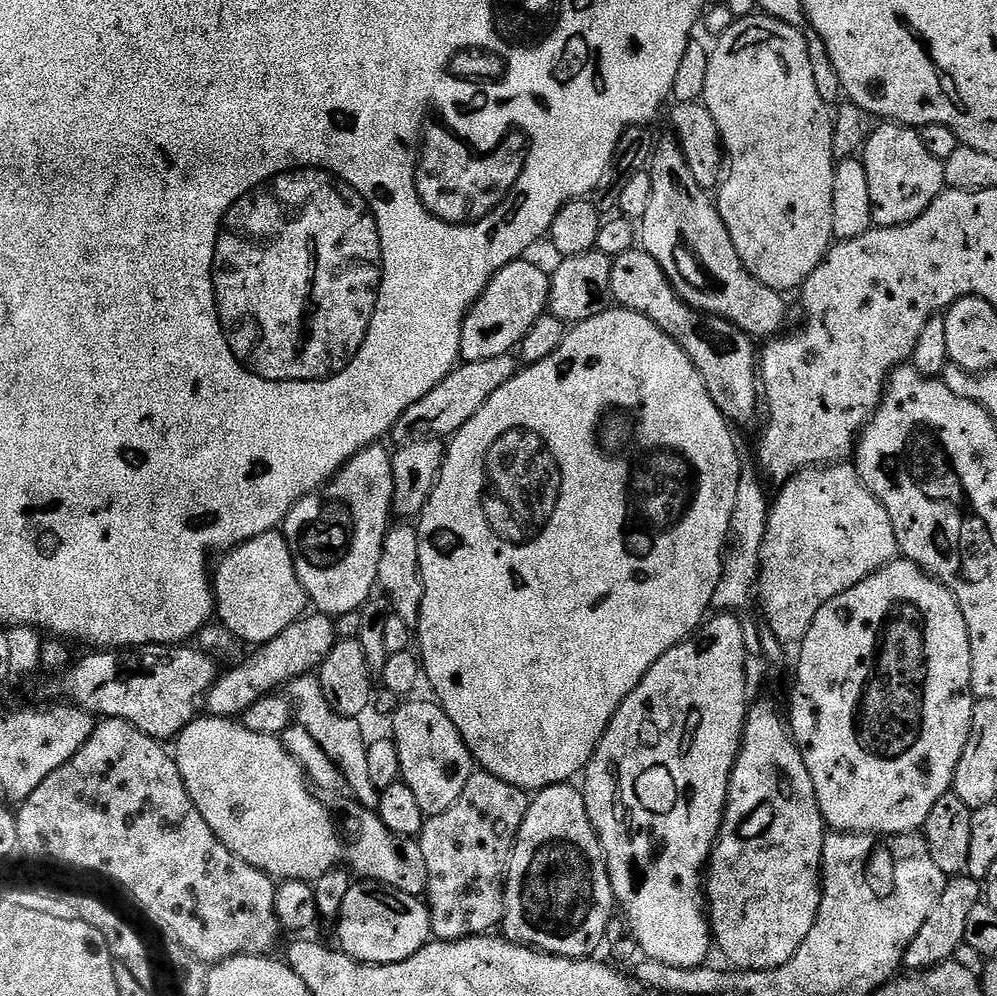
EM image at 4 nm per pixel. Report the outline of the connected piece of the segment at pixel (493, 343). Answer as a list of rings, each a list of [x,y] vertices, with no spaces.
[[[531,259],[526,262],[510,262],[497,267],[493,272],[496,273],[492,281],[484,284],[484,292],[464,316],[460,343],[460,360],[463,363],[498,358],[519,349],[534,324],[549,311],[549,273],[544,273]]]

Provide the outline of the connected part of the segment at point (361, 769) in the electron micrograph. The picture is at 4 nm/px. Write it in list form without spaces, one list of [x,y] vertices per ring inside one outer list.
[[[319,675],[300,676],[287,685],[286,695],[294,705],[295,723],[306,726],[308,733],[318,741],[318,746],[326,750],[326,755],[334,762],[334,766],[342,770],[347,791],[349,793],[352,791],[351,799],[363,808],[376,809],[381,791],[375,788],[373,780],[369,777],[367,757],[369,741],[364,740],[364,728],[360,725],[361,721],[351,716],[343,716],[333,710],[330,702],[326,702],[326,694],[322,694]]]

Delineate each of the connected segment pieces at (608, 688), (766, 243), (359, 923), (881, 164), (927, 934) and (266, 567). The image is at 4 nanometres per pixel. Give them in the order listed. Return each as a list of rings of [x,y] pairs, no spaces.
[[[612,306],[607,312],[577,323],[565,335],[561,345],[548,358],[544,358],[537,364],[521,367],[504,386],[495,390],[489,401],[478,410],[478,414],[474,414],[451,437],[450,443],[452,445],[450,443],[447,445],[444,453],[444,465],[440,468],[440,476],[436,480],[436,485],[426,502],[426,506],[420,511],[418,517],[418,531],[420,533],[418,558],[420,559],[422,586],[424,587],[420,627],[418,629],[418,635],[420,635],[418,657],[426,682],[428,678],[428,684],[432,687],[433,693],[431,692],[431,695],[440,708],[446,710],[450,722],[454,722],[454,726],[458,726],[458,734],[462,734],[466,746],[472,751],[473,761],[483,771],[488,772],[494,778],[502,778],[502,782],[510,782],[510,786],[523,788],[529,794],[535,794],[541,788],[549,788],[555,784],[567,784],[573,779],[571,776],[579,777],[588,767],[590,758],[594,754],[598,742],[606,734],[614,714],[620,709],[627,696],[636,689],[638,682],[642,682],[642,678],[650,670],[650,666],[654,666],[654,662],[658,662],[658,658],[662,658],[662,654],[666,654],[671,648],[683,644],[703,625],[713,607],[712,599],[715,588],[720,583],[720,576],[723,574],[726,545],[729,543],[731,533],[731,515],[734,511],[734,500],[738,495],[740,470],[738,441],[732,437],[731,430],[733,431],[730,427],[730,421],[718,410],[714,398],[710,398],[702,374],[694,366],[694,362],[690,362],[690,358],[682,350],[682,346],[674,343],[658,325],[650,322],[648,316],[631,312],[629,308]]]
[[[753,14],[737,19],[720,36],[720,41],[713,47],[709,55],[709,69],[706,73],[706,84],[702,102],[710,110],[714,122],[720,131],[720,142],[726,153],[726,175],[719,185],[714,203],[720,212],[720,217],[728,227],[730,238],[734,242],[734,250],[738,258],[746,266],[746,270],[758,282],[770,286],[778,293],[795,293],[804,287],[806,278],[814,274],[817,266],[824,261],[824,256],[834,243],[832,227],[834,226],[834,170],[838,163],[836,155],[832,152],[834,146],[833,109],[818,94],[818,85],[814,82],[814,66],[810,66],[810,54],[808,53],[808,38],[801,29],[790,26],[781,20],[775,20],[773,16]]]
[[[377,880],[353,883],[342,902],[338,924],[339,947],[362,964],[402,962],[418,954],[418,950],[433,939],[427,903],[421,897],[402,894],[402,890],[394,890],[388,884],[379,884]]]
[[[884,122],[881,128],[873,127],[864,141],[862,159],[866,166],[866,178],[870,181],[870,206],[872,207],[872,223],[878,228],[889,228],[890,226],[902,226],[914,222],[945,191],[944,161],[934,158],[930,150],[922,142],[919,131],[909,128],[907,124],[893,124]]]
[[[967,874],[951,877],[944,885],[942,898],[938,898],[934,910],[930,910],[926,922],[922,922],[922,930],[918,930],[918,934],[914,934],[914,942],[910,942],[904,955],[903,967],[909,973],[914,973],[924,972],[928,968],[937,968],[939,964],[949,963],[952,960],[954,950],[958,950],[958,946],[964,943],[966,922],[970,910],[974,910],[974,906],[981,903],[981,881]]]
[[[283,531],[258,534],[258,538],[237,544],[217,560],[220,561],[216,564],[216,572],[214,564],[211,577],[214,612],[218,620],[220,616],[219,623],[229,637],[237,636],[251,646],[259,646],[278,638],[282,630],[309,611],[310,601],[294,570],[294,558]]]

